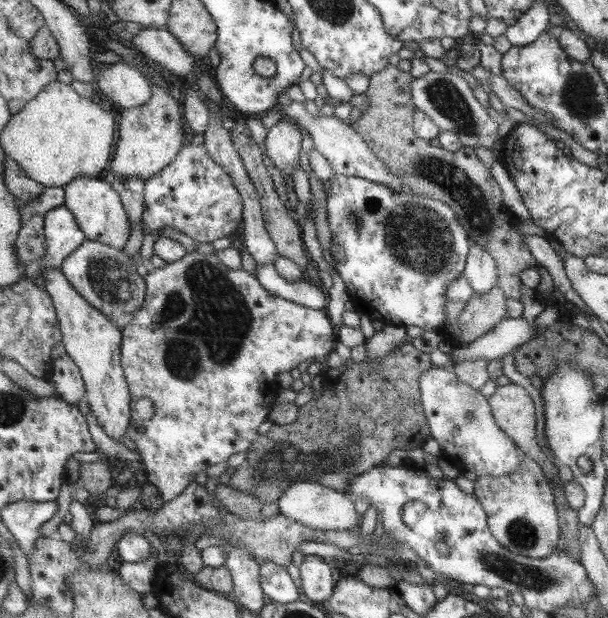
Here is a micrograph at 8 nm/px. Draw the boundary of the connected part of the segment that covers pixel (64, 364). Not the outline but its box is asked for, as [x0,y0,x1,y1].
[52,353,87,404]

